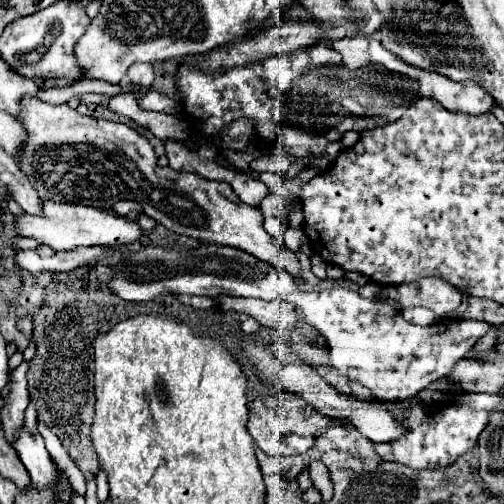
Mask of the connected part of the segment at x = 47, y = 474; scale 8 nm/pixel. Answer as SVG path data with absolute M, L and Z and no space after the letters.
M20 428L12 446L18 452L22 464L26 466L34 488L38 488L38 490L50 488L56 480L58 470L56 470L56 464L44 446L42 436L30 434L26 428Z

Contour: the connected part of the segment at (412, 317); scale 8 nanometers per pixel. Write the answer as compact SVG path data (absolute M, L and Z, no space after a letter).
M404 308L402 310L404 320L408 320L412 324L420 324L420 326L430 324L430 314L434 314L434 312L430 312L428 308Z

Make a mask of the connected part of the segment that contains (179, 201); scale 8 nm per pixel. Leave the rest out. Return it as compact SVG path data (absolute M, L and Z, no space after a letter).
M28 94L20 98L20 112L16 118L28 136L16 162L20 172L24 172L30 184L36 188L40 200L84 204L94 208L112 208L118 200L136 200L142 204L144 212L150 218L154 218L158 224L166 226L168 230L176 234L186 234L202 242L244 250L252 254L254 258L264 260L272 264L274 268L288 272L298 282L302 282L302 270L300 270L296 254L290 252L284 246L284 242L272 240L272 236L268 236L268 232L262 228L262 212L258 208L254 210L254 206L244 204L226 182L212 182L212 180L200 178L198 174L174 172L172 168L160 168L156 164L156 154L152 144L130 126L120 122L108 122L108 120L82 116L76 110L72 110L68 104L52 106L42 102L38 96L28 96Z

